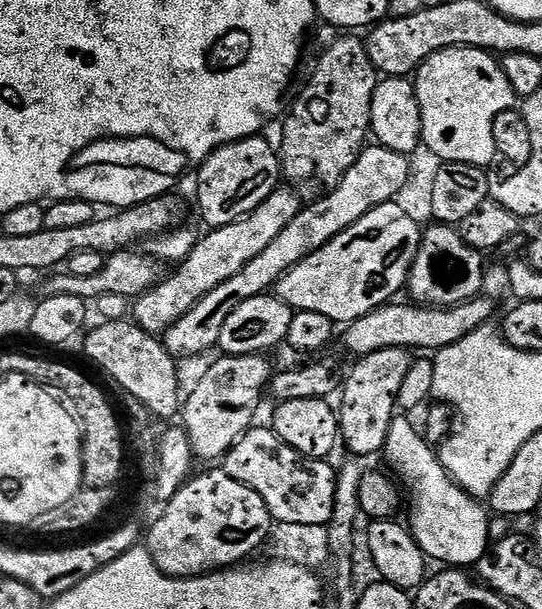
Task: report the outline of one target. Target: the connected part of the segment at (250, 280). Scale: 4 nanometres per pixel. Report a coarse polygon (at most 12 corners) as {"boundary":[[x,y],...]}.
{"boundary":[[378,144],[237,276],[161,338],[179,360],[214,351],[229,312],[373,208],[412,159]]}

